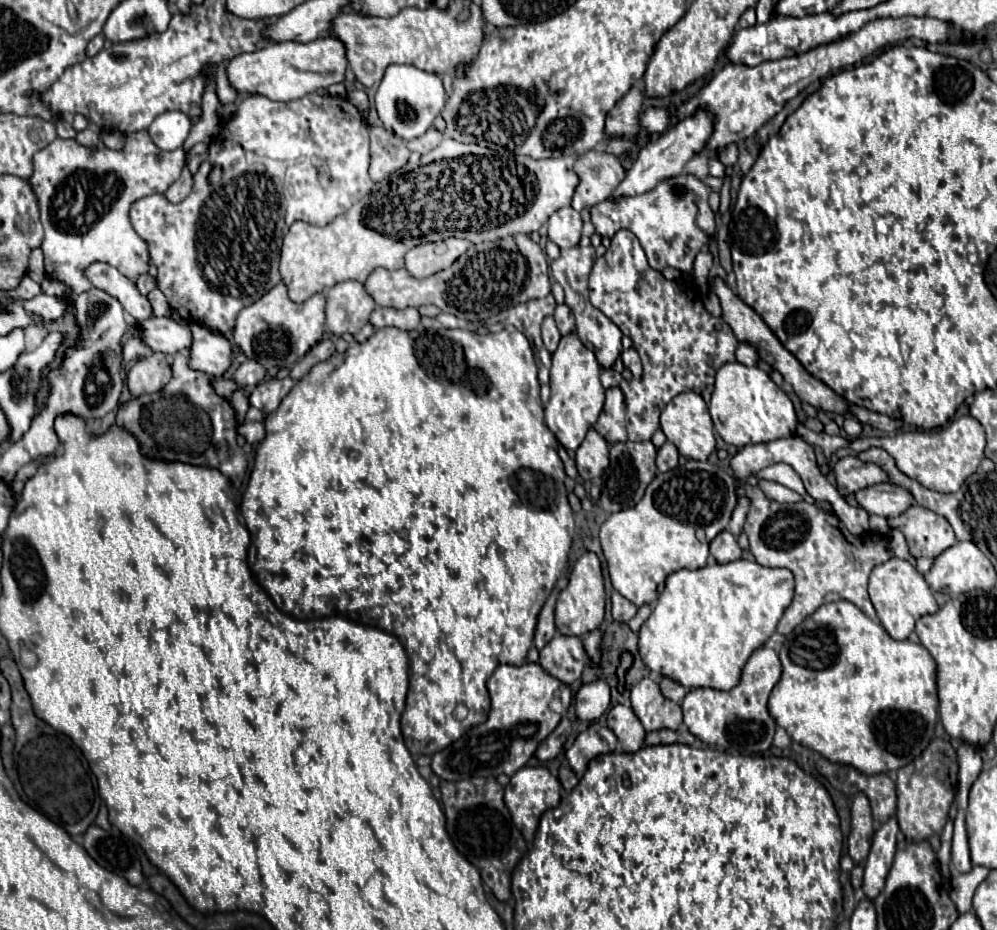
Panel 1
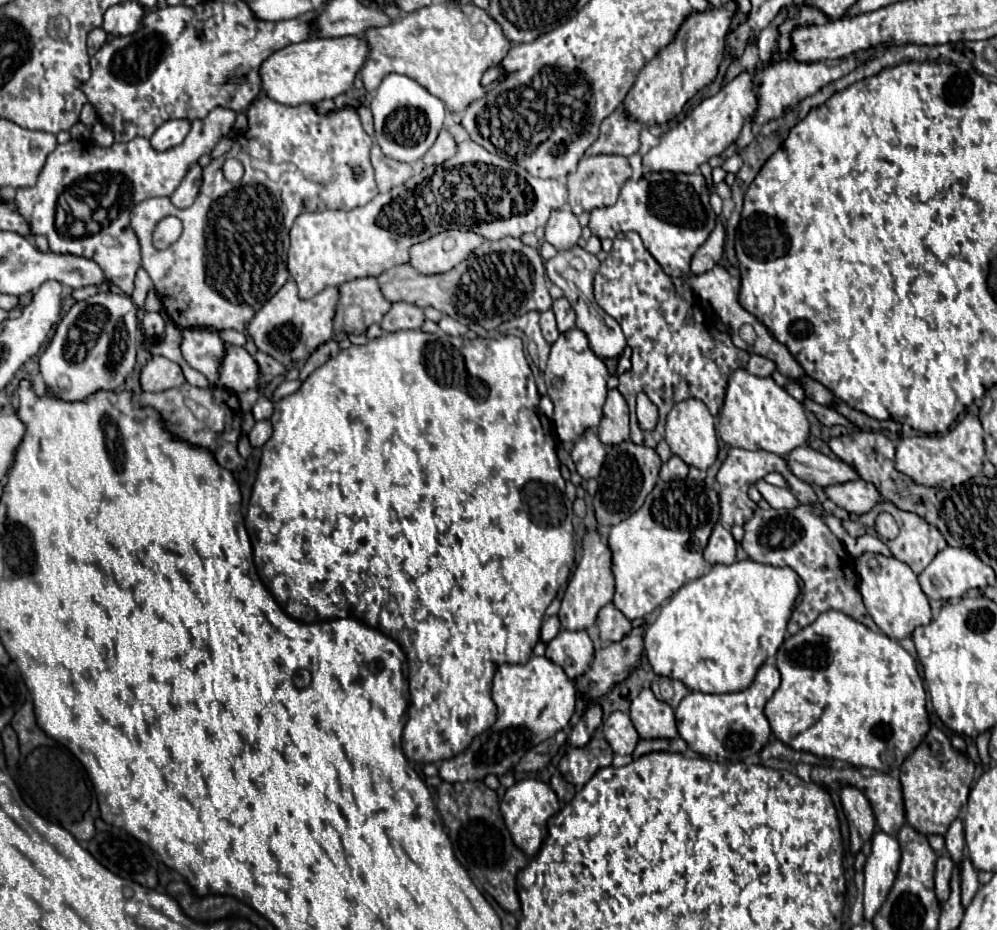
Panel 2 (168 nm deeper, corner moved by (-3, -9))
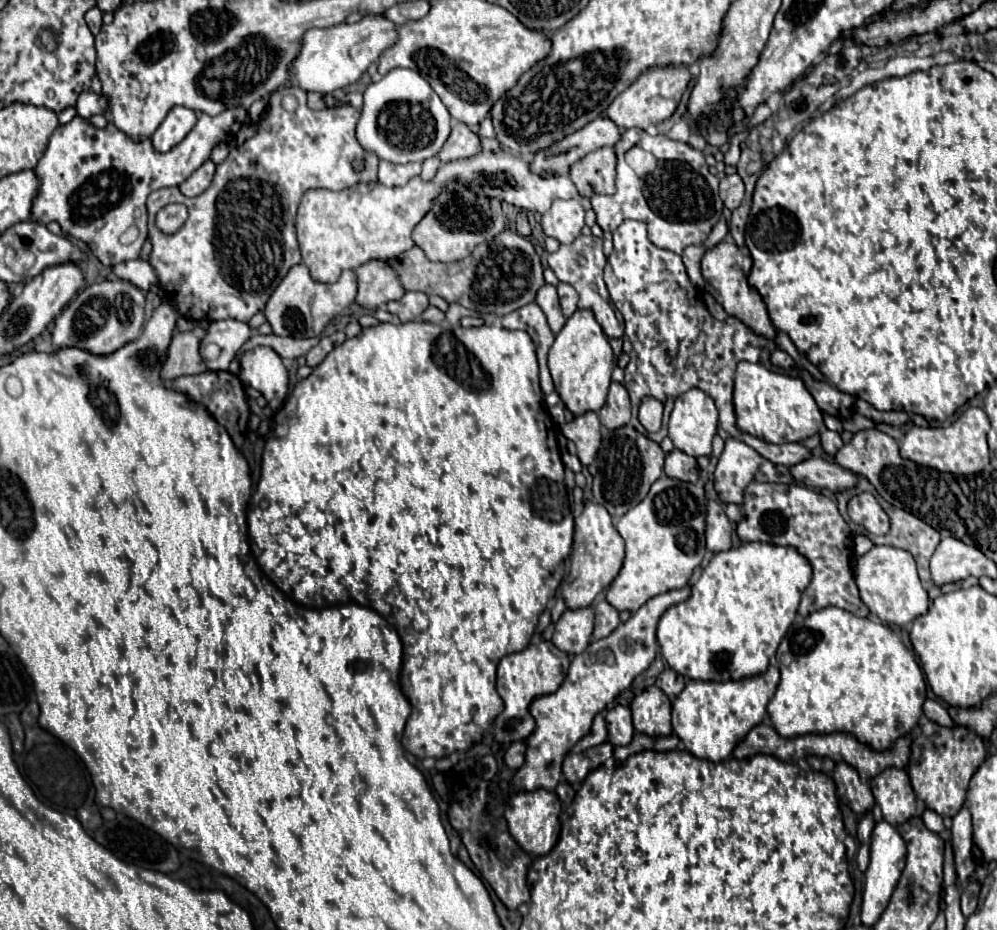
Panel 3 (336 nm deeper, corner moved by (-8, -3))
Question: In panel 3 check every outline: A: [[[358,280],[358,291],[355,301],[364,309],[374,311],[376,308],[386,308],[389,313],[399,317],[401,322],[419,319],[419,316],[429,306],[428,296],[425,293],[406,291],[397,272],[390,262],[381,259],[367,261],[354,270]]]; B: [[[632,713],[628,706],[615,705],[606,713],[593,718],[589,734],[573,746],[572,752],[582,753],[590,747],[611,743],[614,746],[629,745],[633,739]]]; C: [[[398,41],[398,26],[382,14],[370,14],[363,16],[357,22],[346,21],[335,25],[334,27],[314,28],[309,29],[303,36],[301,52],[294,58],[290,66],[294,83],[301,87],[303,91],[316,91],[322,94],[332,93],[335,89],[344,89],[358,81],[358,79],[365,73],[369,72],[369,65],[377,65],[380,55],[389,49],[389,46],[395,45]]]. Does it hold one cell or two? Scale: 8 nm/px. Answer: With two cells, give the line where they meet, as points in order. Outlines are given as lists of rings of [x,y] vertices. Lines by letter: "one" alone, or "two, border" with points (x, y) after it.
A: two, border (406, 291), (399, 299), (388, 302), (385, 307)
B: two, border (604, 713), (603, 718), (608, 741)
C: one

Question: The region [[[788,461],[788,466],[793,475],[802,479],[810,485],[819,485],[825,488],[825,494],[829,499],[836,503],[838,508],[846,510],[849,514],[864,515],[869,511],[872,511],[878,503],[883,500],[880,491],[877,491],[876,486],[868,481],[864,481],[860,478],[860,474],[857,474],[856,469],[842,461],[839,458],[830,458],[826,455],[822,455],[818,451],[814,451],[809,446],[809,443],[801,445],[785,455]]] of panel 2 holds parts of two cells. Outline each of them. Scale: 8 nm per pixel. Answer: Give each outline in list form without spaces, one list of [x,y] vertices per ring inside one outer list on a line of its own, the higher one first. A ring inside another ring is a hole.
[[[809,443],[785,455],[793,475],[810,485],[823,488],[860,479],[856,469],[839,458],[830,458],[814,451]]]
[[[861,478],[857,481],[825,487],[825,494],[836,503],[838,508],[853,515],[864,515],[883,500],[876,486]]]

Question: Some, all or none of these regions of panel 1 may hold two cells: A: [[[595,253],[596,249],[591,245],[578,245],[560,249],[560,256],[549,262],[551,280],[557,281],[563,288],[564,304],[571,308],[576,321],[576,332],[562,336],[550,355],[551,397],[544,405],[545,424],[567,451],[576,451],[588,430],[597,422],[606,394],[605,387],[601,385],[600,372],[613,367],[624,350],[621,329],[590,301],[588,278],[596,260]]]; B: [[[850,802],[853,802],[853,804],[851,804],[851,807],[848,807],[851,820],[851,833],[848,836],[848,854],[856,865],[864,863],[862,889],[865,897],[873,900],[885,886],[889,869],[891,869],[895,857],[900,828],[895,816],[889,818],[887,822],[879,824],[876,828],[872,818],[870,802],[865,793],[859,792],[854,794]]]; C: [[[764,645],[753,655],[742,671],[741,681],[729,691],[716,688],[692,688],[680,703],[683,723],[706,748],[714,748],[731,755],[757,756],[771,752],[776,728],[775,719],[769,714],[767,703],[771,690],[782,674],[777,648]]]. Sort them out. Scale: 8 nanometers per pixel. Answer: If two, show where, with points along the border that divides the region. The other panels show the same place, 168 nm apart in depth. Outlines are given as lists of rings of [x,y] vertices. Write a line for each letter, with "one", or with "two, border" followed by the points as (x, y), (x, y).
A: two, border (576, 332), (580, 341), (594, 353), (602, 368)
B: two, border (875, 827), (870, 839), (868, 853), (863, 861)
C: one

